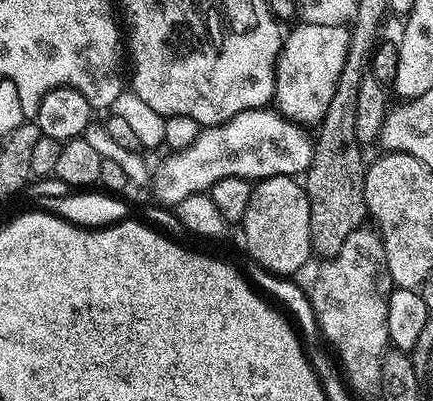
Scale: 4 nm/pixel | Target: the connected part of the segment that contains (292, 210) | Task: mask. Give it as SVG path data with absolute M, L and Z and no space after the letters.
M271 176L262 178L256 183L251 192L251 200L247 200L247 212L243 212L239 223L241 234L245 237L245 250L254 259L256 265L273 274L282 276L296 275L296 270L305 266L305 261L313 254L311 244L311 208L307 200L304 185L293 176Z

